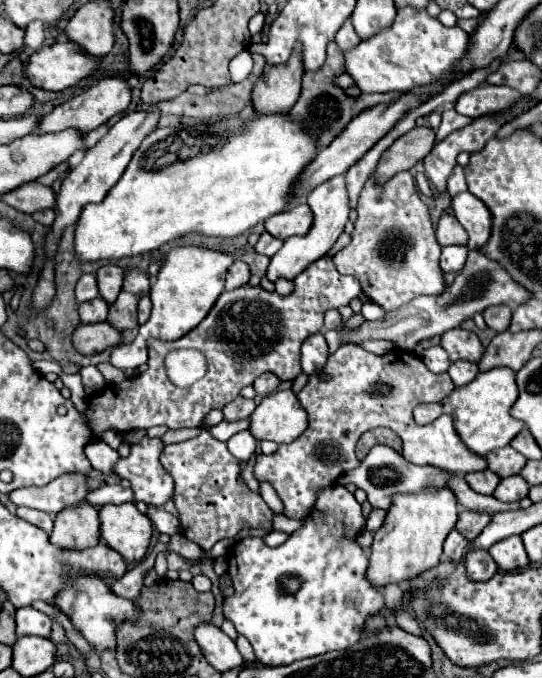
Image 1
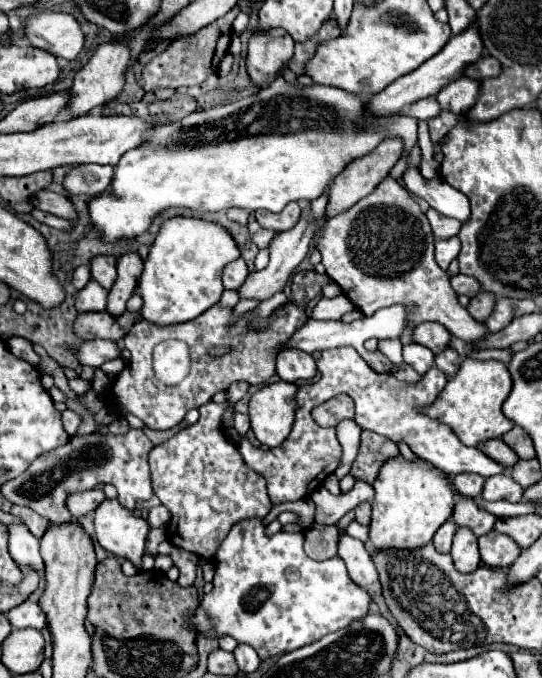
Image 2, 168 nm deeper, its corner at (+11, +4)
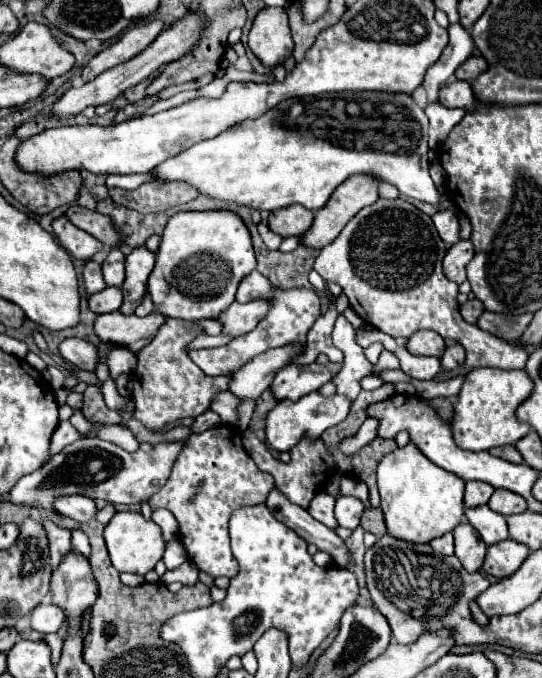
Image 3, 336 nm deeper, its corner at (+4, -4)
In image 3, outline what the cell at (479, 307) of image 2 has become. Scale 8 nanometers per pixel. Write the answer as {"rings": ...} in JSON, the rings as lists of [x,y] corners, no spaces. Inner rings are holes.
{"rings":[[[470,298],[466,304],[460,306],[460,314],[462,314],[464,320],[470,322],[470,324],[476,324],[478,318],[482,316],[482,312],[484,312],[484,306],[482,306],[482,302],[480,302],[478,298]]]}

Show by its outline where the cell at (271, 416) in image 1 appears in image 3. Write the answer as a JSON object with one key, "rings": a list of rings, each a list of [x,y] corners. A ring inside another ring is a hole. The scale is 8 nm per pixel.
{"rings":[[[310,392],[308,396],[302,396],[300,400],[280,400],[276,402],[276,406],[266,414],[266,442],[276,450],[276,452],[288,452],[292,446],[296,446],[300,442],[300,438],[304,434],[308,434],[310,438],[320,438],[320,434],[330,428],[336,426],[338,422],[342,422],[348,416],[350,404],[344,396],[322,396],[320,392]]]}

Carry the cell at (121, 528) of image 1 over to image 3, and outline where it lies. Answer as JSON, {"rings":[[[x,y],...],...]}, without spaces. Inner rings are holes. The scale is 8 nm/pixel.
{"rings":[[[116,512],[114,518],[106,524],[104,530],[104,540],[112,558],[112,564],[116,566],[118,572],[132,572],[132,574],[140,574],[144,576],[148,570],[152,570],[156,566],[156,562],[162,558],[164,554],[164,546],[166,542],[162,540],[160,528],[152,522],[152,520],[144,520],[144,516],[140,512]]]}

